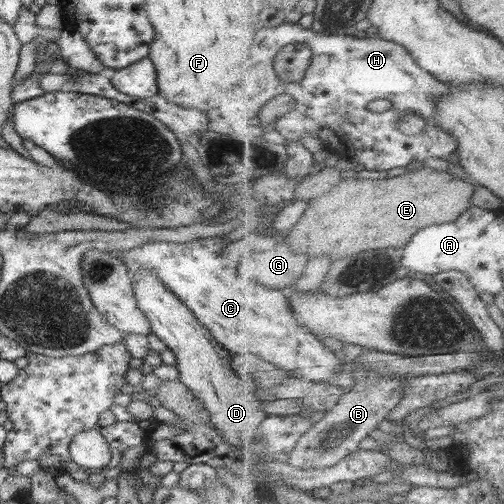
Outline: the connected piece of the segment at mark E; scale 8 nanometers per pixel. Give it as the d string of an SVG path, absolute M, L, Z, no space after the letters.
M425 167L419 171L409 171L405 175L386 177L385 179L347 178L334 181L331 191L310 200L309 207L294 225L294 230L284 239L292 245L294 251L306 253L312 257L334 256L336 260L354 256L378 248L404 248L418 232L433 224L456 222L472 208L472 198L476 194L476 185L472 179L462 180L452 172Z

